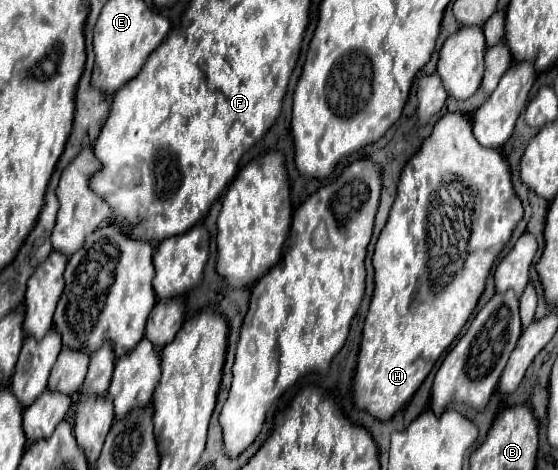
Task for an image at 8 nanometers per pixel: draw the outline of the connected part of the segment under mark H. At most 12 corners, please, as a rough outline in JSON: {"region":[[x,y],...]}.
{"region":[[443,115],[377,239],[355,407],[391,419],[523,217]]}

